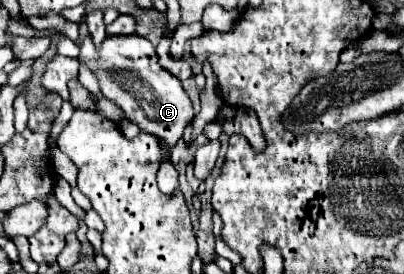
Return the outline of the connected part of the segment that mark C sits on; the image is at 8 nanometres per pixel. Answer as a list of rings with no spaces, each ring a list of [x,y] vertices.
[[[133,34],[107,36],[103,46],[95,48],[91,36],[87,36],[79,48],[81,54],[77,60],[91,68],[91,72],[99,80],[101,92],[107,98],[113,98],[123,108],[127,120],[137,124],[141,132],[157,136],[165,156],[171,156],[171,150],[183,138],[185,126],[195,118],[195,112],[189,96],[181,88],[181,82],[159,66],[153,44],[143,36]]]

